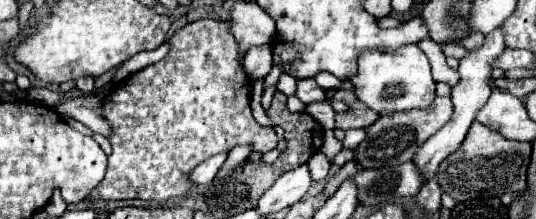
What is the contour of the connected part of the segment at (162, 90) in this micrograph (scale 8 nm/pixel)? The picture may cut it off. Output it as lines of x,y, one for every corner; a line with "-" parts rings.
196,20
196,22
190,22
186,24
184,28
180,28
172,38
170,38
170,44
172,44
172,50
170,54
156,62
156,64
150,64
138,72
134,72
130,78
122,80
120,84
116,84
110,94
106,96
106,102
104,102
104,118
108,118
108,122
112,124
112,136
110,136
110,144
112,144
112,156
108,158
108,172
104,176
104,180
94,188
92,196
96,198
102,198
102,200
122,200
122,198
140,198
140,200
168,200
172,196
184,196
192,184
190,180
186,178
186,172
194,166
198,166
198,162
210,158
212,154
218,154
220,150
232,150
234,146
238,144
250,144
256,152
268,152
272,148
276,148
278,144
278,138
276,138
276,132
272,128
262,128
254,118
252,118
252,110
250,110
250,80
246,76
246,72
242,70
242,58
238,56
238,46
234,42
234,36
230,34
230,22
216,22
216,20

